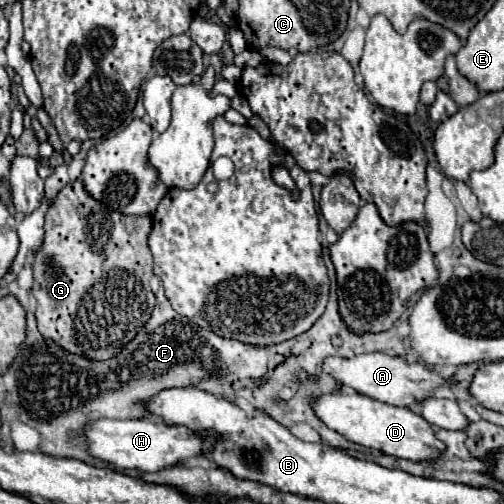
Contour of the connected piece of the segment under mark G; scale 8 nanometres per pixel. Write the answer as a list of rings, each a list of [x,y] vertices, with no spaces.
[[[76,179],[72,183],[68,183],[64,189],[58,191],[58,195],[54,197],[48,213],[46,213],[46,223],[44,223],[44,241],[42,247],[38,249],[36,257],[34,257],[34,285],[32,285],[32,295],[36,299],[36,321],[38,321],[38,331],[44,337],[50,337],[52,341],[58,341],[58,345],[62,345],[64,349],[70,349],[72,353],[84,353],[88,359],[110,359],[114,357],[114,353],[118,353],[130,339],[134,339],[134,335],[142,329],[142,325],[146,325],[146,321],[150,319],[150,313],[154,309],[156,297],[150,289],[150,279],[152,279],[152,253],[148,249],[148,235],[152,229],[152,221],[150,215],[122,215],[118,211],[108,209],[104,203],[96,201],[84,187],[82,179]]]

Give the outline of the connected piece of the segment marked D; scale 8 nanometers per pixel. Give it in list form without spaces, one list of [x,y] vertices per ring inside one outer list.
[[[344,389],[314,397],[310,407],[328,429],[338,431],[352,443],[382,451],[386,455],[402,457],[408,461],[430,461],[444,451],[444,443],[436,439],[434,429],[428,425],[428,421],[422,421],[418,413],[406,407],[394,407],[366,395],[346,393]]]

